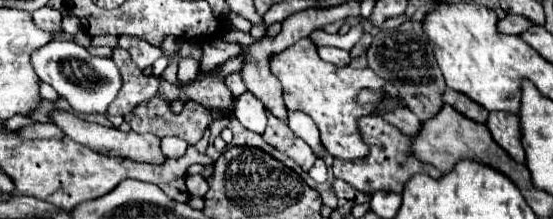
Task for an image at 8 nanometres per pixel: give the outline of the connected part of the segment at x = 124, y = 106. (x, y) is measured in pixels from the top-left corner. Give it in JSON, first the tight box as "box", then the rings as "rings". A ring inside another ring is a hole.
{"box":[105,46,163,118],"rings":[[[121,46],[113,48],[111,60],[117,64],[119,72],[121,72],[121,90],[117,92],[117,98],[109,104],[105,118],[113,118],[113,116],[127,116],[131,114],[143,100],[149,100],[153,96],[157,96],[159,86],[163,82],[161,76],[155,74],[143,74],[141,68],[133,62],[131,54],[127,50],[123,50]]]}

